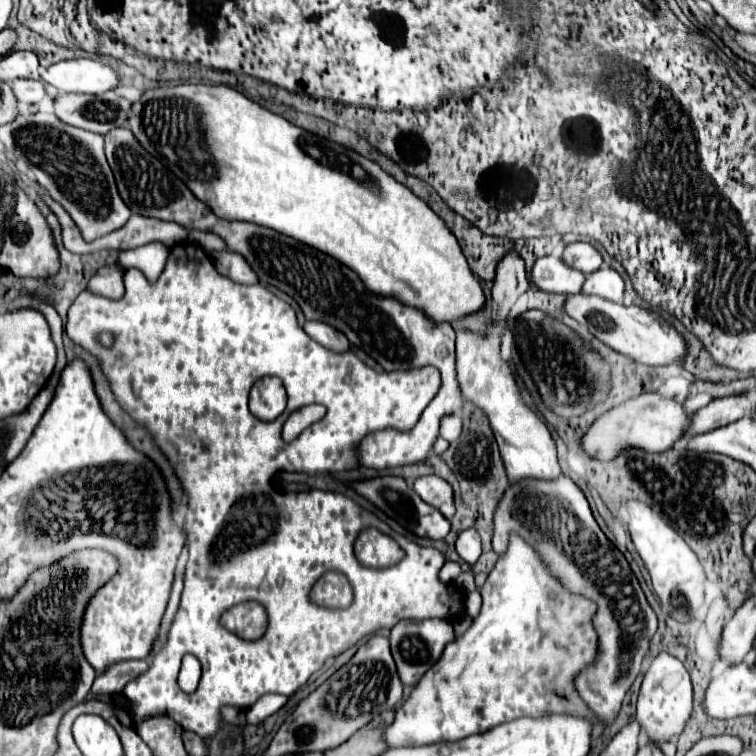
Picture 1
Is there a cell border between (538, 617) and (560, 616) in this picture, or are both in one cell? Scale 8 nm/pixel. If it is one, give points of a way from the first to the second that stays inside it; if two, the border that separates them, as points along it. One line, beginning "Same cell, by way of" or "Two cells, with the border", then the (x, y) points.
Same cell, by way of (551, 607)

